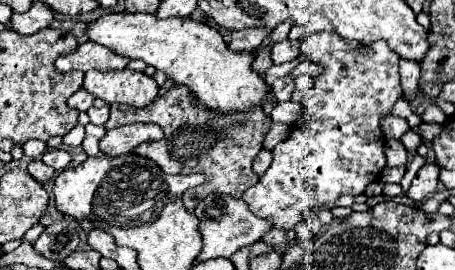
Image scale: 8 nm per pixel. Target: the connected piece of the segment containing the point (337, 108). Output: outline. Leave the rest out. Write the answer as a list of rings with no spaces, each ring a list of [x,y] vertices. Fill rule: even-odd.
[[[321,32],[303,40],[299,56],[323,66],[323,72],[315,78],[313,88],[307,90],[303,98],[301,126],[293,126],[289,138],[273,148],[271,166],[265,170],[259,182],[243,194],[249,210],[259,218],[271,220],[271,224],[279,230],[293,230],[301,220],[305,220],[307,210],[325,210],[327,204],[337,202],[345,194],[359,196],[363,194],[367,184],[379,180],[381,170],[385,168],[385,136],[381,132],[379,120],[383,116],[389,116],[395,102],[403,96],[397,66],[399,56],[389,50],[387,42],[383,40],[377,40],[377,52],[369,50],[367,54],[359,54],[355,50],[349,50],[337,34]]]

